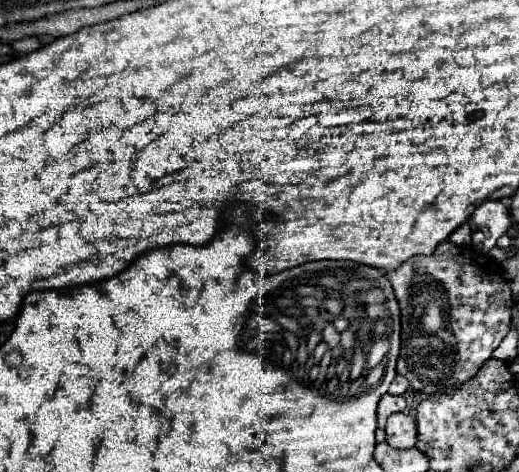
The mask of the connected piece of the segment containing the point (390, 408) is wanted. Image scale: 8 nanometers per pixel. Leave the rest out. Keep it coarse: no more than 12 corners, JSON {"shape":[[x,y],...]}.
{"shape":[[382,396],[378,402],[378,428],[390,414],[406,406],[402,396]]}

